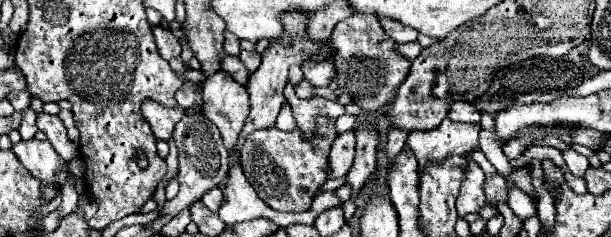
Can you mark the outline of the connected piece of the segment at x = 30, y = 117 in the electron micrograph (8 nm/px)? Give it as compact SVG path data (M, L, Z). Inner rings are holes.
M27 108L27 110L23 110L21 112L23 114L23 122L21 122L21 126L19 126L19 134L21 134L21 138L23 140L31 140L35 134L37 134L37 126L35 126L35 112L31 110L31 108Z

